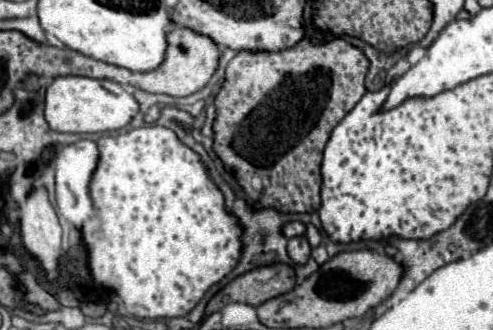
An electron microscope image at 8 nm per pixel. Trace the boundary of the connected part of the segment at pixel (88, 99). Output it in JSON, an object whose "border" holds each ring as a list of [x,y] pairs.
{"border":[[[57,77],[45,97],[45,119],[51,129],[63,133],[105,133],[119,131],[139,113],[139,103],[117,81],[109,79],[91,79],[91,77]]]}

